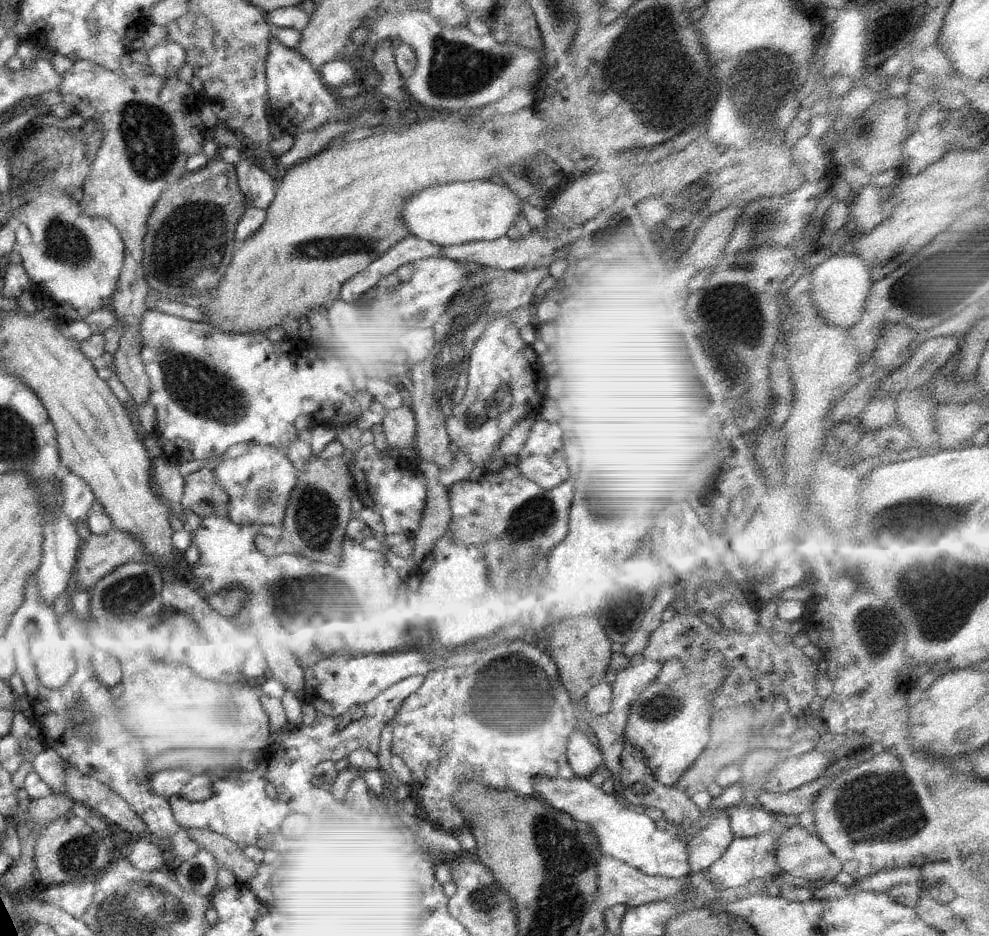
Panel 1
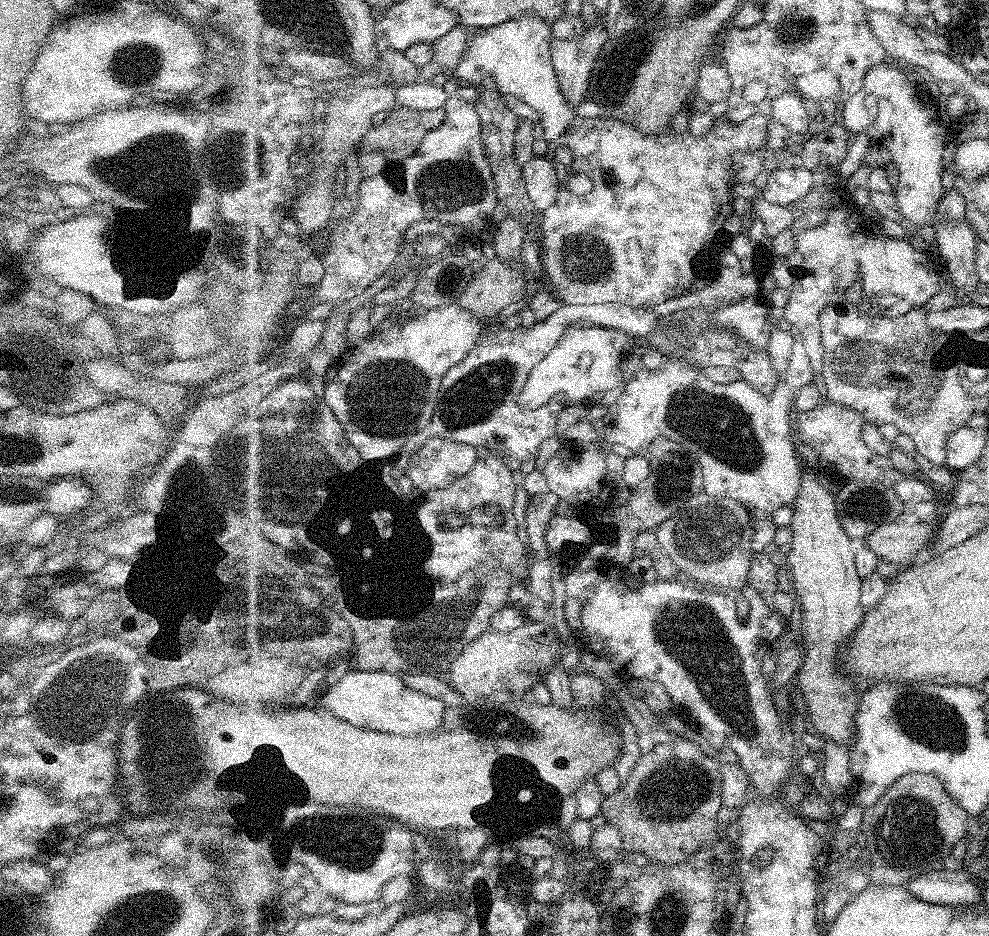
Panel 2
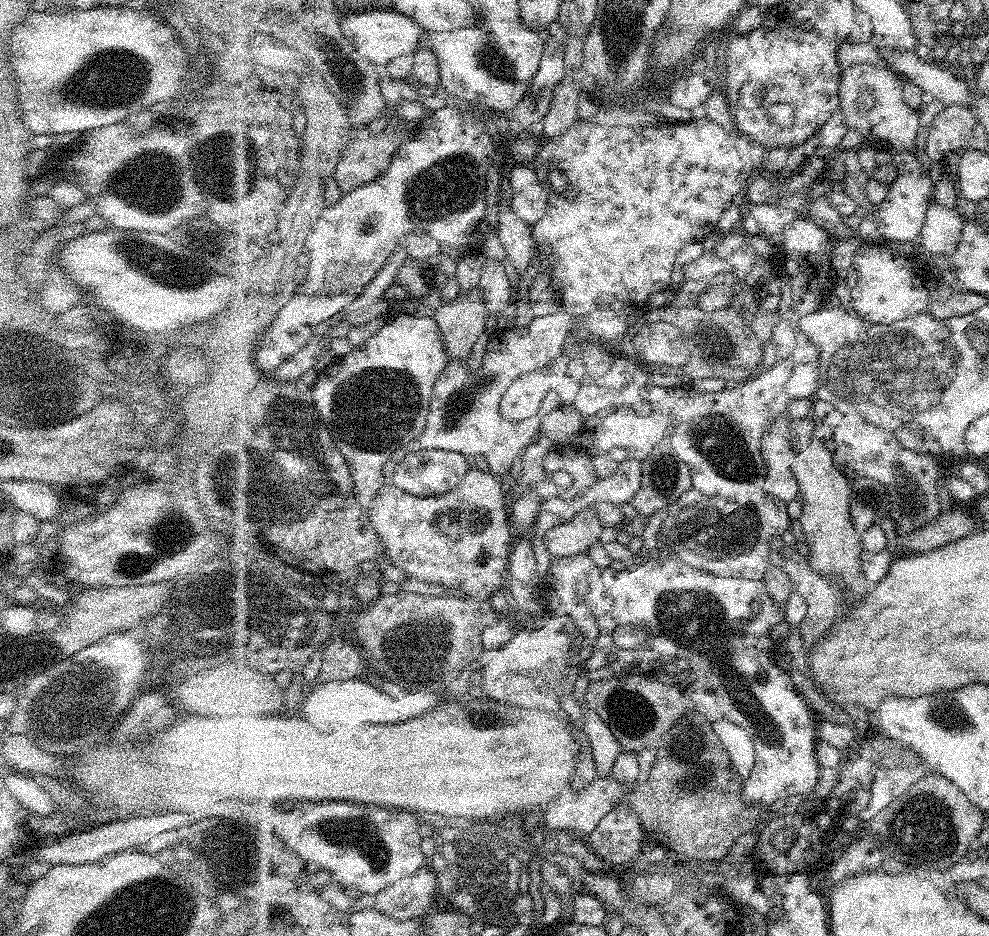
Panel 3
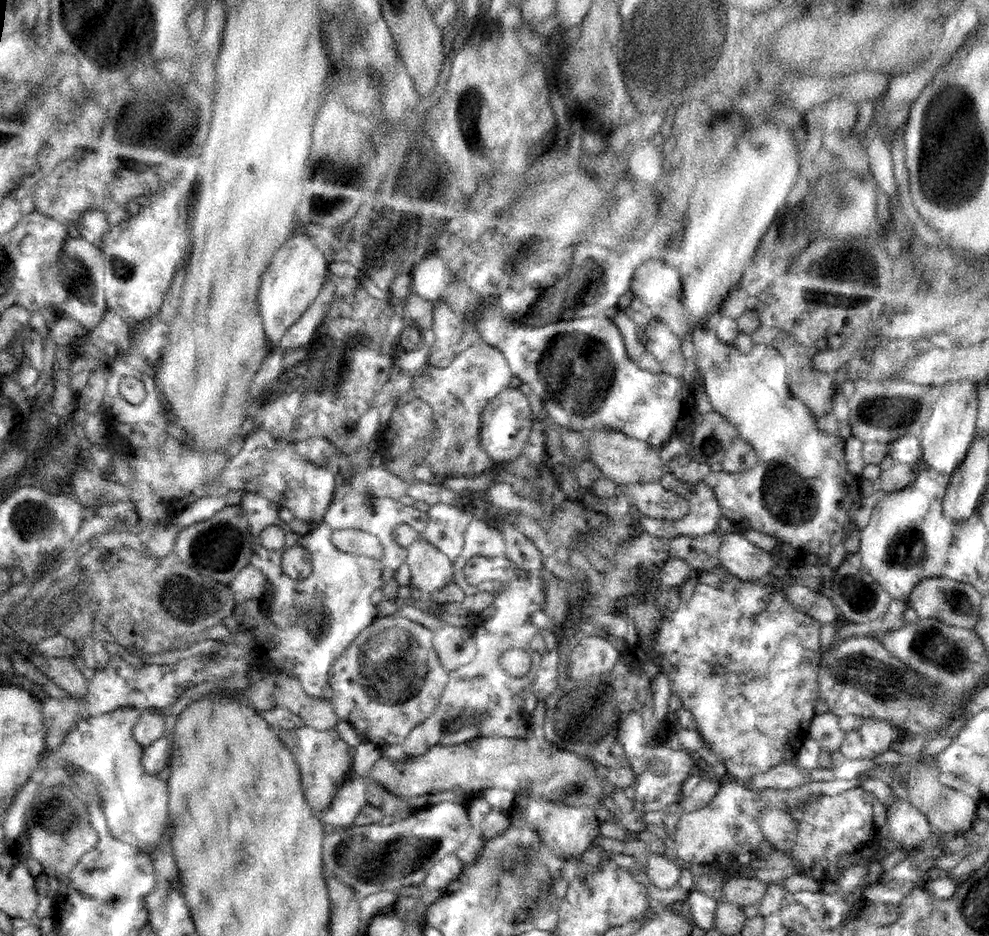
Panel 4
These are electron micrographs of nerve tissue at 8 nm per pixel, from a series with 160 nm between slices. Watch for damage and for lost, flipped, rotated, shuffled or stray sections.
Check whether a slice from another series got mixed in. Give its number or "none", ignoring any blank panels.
none

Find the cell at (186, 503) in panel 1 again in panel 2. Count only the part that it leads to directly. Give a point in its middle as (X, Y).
(764, 576)

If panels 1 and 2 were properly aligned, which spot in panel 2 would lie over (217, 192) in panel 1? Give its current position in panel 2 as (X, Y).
(620, 831)

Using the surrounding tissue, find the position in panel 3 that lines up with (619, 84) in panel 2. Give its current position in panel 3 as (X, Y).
(607, 91)

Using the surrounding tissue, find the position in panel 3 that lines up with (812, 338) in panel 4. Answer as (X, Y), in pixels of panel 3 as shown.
(295, 188)

